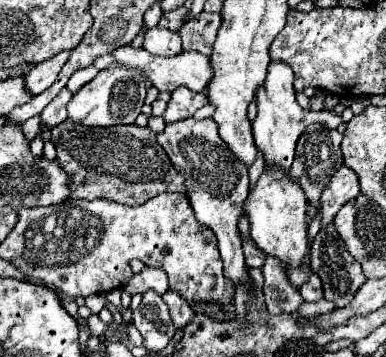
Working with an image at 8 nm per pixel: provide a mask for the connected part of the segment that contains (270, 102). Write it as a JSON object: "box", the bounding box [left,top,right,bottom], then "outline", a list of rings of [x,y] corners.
{"box":[253,60,343,170],"outline":[[[279,60],[269,62],[267,78],[257,88],[255,102],[257,102],[257,118],[253,120],[253,136],[255,136],[257,148],[265,154],[267,166],[283,166],[285,170],[289,170],[295,156],[297,138],[305,130],[305,126],[319,122],[325,123],[331,129],[336,129],[343,122],[341,115],[329,111],[313,112],[301,108],[295,100],[293,70],[291,66]]]}

